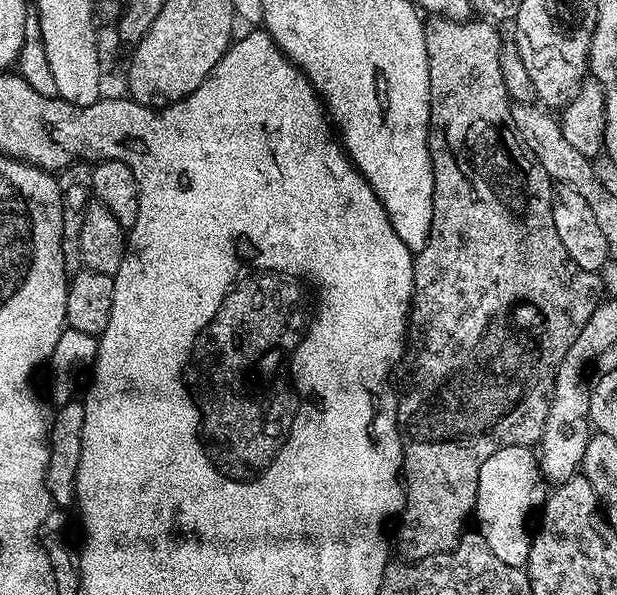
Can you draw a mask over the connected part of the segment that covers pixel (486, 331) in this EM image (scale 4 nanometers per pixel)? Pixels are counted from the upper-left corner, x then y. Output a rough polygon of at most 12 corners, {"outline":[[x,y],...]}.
{"outline":[[431,16],[398,555],[459,545],[601,302],[513,127]]}

